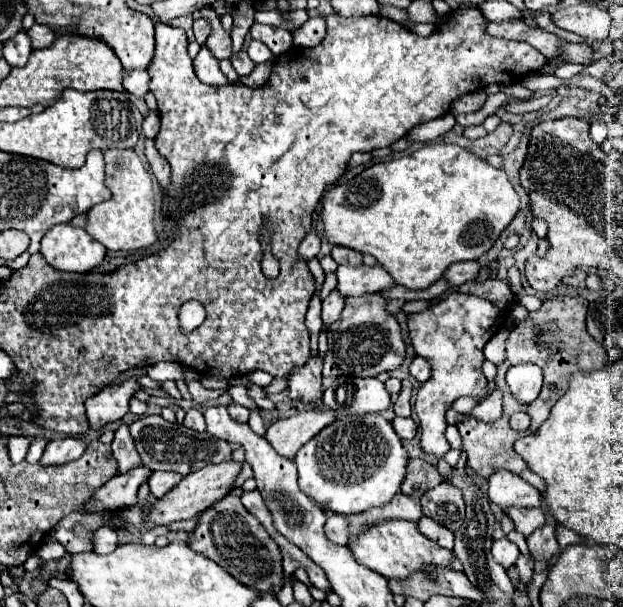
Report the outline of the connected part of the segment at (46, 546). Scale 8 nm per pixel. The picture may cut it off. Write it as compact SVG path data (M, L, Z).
M46 537L45 541L42 541L40 544L36 553L40 558L47 562L62 558L66 551L63 545L58 543L58 541L54 540L52 537Z

